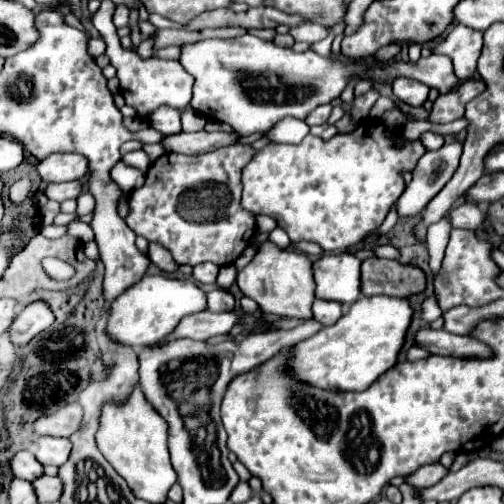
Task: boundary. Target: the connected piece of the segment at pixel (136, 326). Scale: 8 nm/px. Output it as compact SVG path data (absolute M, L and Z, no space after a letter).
M144 276L136 286L128 288L112 302L106 332L128 346L146 346L162 342L178 322L188 314L198 314L206 310L206 292L198 288L192 280L176 280L158 276Z

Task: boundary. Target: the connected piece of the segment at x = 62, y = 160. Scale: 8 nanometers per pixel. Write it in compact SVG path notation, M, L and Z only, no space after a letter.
M52 154L38 164L38 174L46 182L80 180L88 172L88 158L82 154Z

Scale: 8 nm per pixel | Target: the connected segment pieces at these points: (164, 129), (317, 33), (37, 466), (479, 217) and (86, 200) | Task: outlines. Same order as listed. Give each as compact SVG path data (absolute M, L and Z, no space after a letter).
M160 106L160 110L150 114L150 126L162 134L178 134L180 126L180 112L170 106Z
M302 24L298 28L290 28L290 34L296 42L310 42L310 44L324 40L328 33L328 28L324 28L320 24Z
M28 450L18 452L18 454L12 458L10 466L12 466L12 472L14 472L16 478L24 478L24 480L30 480L30 482L32 482L32 480L44 476L44 466L42 466L42 464L34 458L34 454L30 454Z
M464 202L462 206L450 212L450 218L452 218L454 228L478 230L486 220L486 206L478 202Z
M85 192L77 198L78 216L83 216L91 213L94 207L95 207L95 199L89 192Z

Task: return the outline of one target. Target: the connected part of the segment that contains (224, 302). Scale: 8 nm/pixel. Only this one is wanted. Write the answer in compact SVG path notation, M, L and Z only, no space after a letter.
M216 288L208 292L208 310L212 312L228 312L234 308L234 296L224 290L224 288Z

